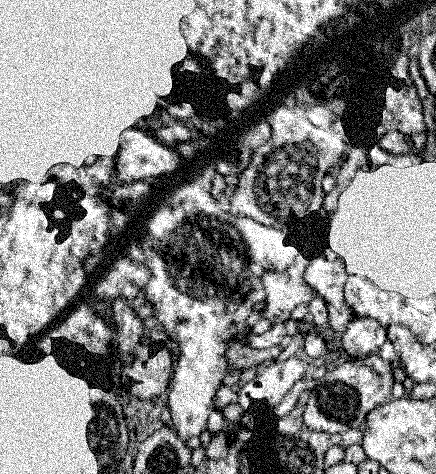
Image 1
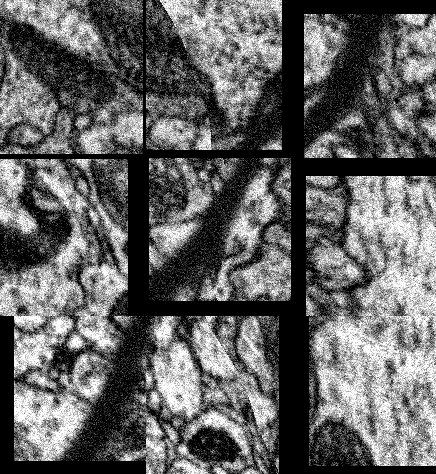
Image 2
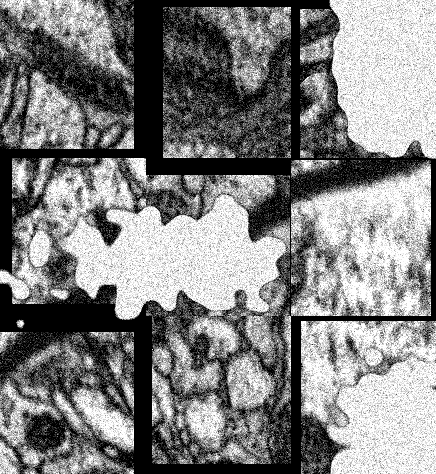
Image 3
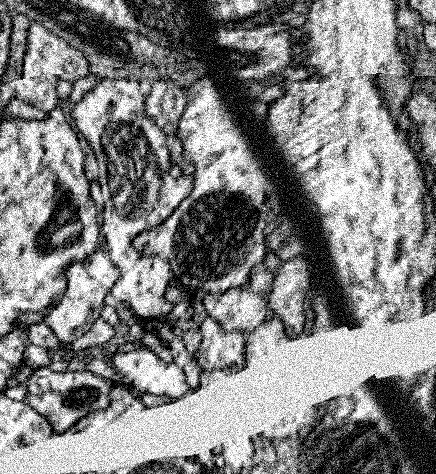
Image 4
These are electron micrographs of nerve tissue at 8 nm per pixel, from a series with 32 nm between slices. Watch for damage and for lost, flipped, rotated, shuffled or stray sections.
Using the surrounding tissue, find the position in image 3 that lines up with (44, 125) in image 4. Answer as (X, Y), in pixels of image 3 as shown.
(96, 170)

